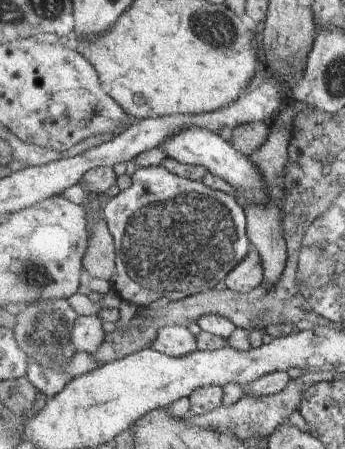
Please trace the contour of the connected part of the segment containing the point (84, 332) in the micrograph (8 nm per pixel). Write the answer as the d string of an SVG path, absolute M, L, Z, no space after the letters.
M98 315L79 316L71 337L77 351L95 355L104 347L107 332L103 330L103 320Z

